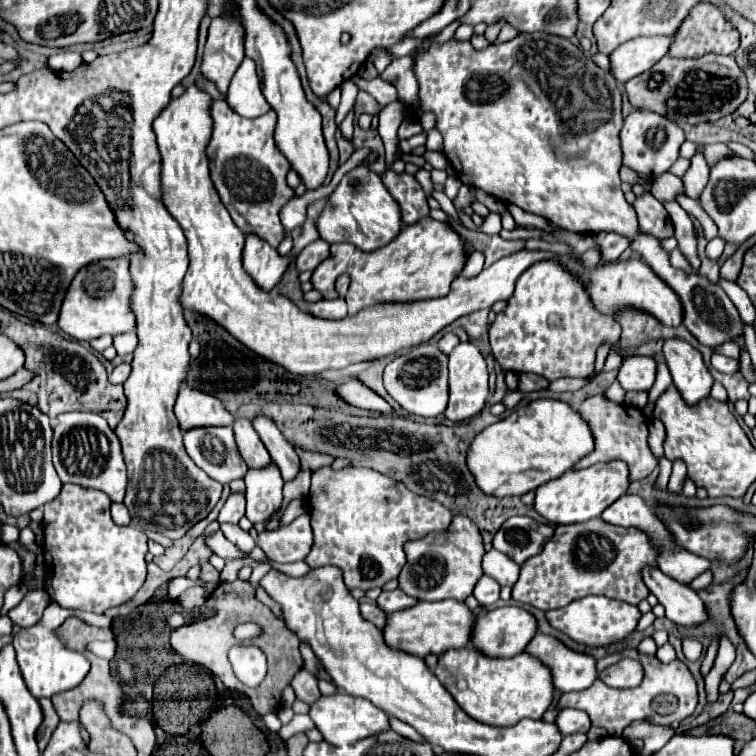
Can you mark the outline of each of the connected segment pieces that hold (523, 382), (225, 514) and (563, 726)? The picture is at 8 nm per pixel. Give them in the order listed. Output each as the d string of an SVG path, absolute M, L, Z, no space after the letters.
M521 373L519 375L518 390L523 393L530 393L540 391L547 388L549 381L544 377L533 373Z
M231 493L225 501L223 509L219 511L219 523L239 523L239 519L245 515L245 497L243 493Z
M563 709L557 717L557 725L563 735L587 733L587 729L591 729L591 719L587 717L587 713L581 713L579 709Z

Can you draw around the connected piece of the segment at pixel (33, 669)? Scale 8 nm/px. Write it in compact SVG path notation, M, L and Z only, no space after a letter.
M49 603L49 607L45 609L45 613L37 625L33 625L29 629L19 629L15 633L13 647L17 653L17 663L19 663L19 669L21 669L21 675L25 679L27 689L37 699L53 697L55 693L63 693L63 691L77 687L91 669L91 663L85 657L85 653L69 649L57 637L57 627L61 627L69 615L71 615L71 611L59 607L57 603Z

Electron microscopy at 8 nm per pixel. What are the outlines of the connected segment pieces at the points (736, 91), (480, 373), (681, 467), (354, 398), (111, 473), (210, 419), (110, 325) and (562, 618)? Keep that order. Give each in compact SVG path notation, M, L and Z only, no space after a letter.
M707 53L697 59L675 59L667 55L647 73L627 81L625 89L631 105L669 117L677 125L695 125L727 117L747 99L749 93L747 77L743 69L739 69L735 57L715 53Z
M459 343L449 353L449 405L447 405L447 419L451 421L465 421L477 415L487 401L489 393L489 373L487 363L481 355L481 351L473 343Z
M675 461L667 489L669 489L671 493L681 493L683 483L685 483L685 477L687 477L687 467L685 467L685 463L683 463L683 461Z
M357 379L339 385L337 393L349 405L355 405L355 407L361 407L361 409L371 409L371 411L381 411L381 413L389 413L391 411L391 407L387 405L385 399L381 399L377 393L373 393L369 387L365 387Z
M73 411L57 415L57 425L53 429L53 465L63 483L99 489L117 503L121 503L125 497L127 473L121 443L107 421L97 413Z
M181 387L175 403L175 415L181 431L209 425L233 425L235 417L225 409L223 401L193 387Z
M127 257L97 261L81 269L65 295L57 321L59 329L77 341L91 341L101 335L121 335L127 331L135 331L135 313L131 311L131 289L133 281Z
M587 595L569 603L563 609L547 611L547 619L555 629L567 633L577 643L583 643L589 647L607 647L611 643L625 639L629 633L635 631L639 617L641 617L641 611L637 609L637 605L627 605L625 601L615 601L603 595Z

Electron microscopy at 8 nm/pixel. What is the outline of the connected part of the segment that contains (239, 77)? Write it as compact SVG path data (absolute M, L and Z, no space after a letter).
M247 57L243 59L243 63L239 65L237 73L231 79L227 103L231 105L235 113L239 113L241 117L251 117L251 119L271 109L271 105L267 105L261 93L261 83L255 71L255 63Z

